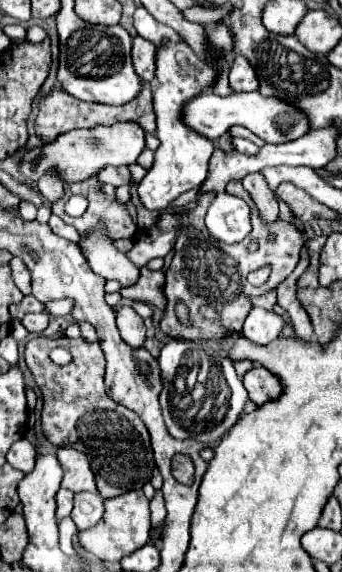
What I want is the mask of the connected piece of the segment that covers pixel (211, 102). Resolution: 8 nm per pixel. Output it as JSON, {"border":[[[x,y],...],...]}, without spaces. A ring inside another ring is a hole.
{"border":[[[209,88],[209,91],[203,91],[197,99],[191,99],[185,105],[185,123],[211,141],[227,133],[231,125],[247,127],[257,137],[261,137],[265,143],[287,143],[309,131],[309,117],[301,109],[297,109],[295,105],[283,99],[263,97],[259,91],[231,93],[227,97],[219,97]]]}

